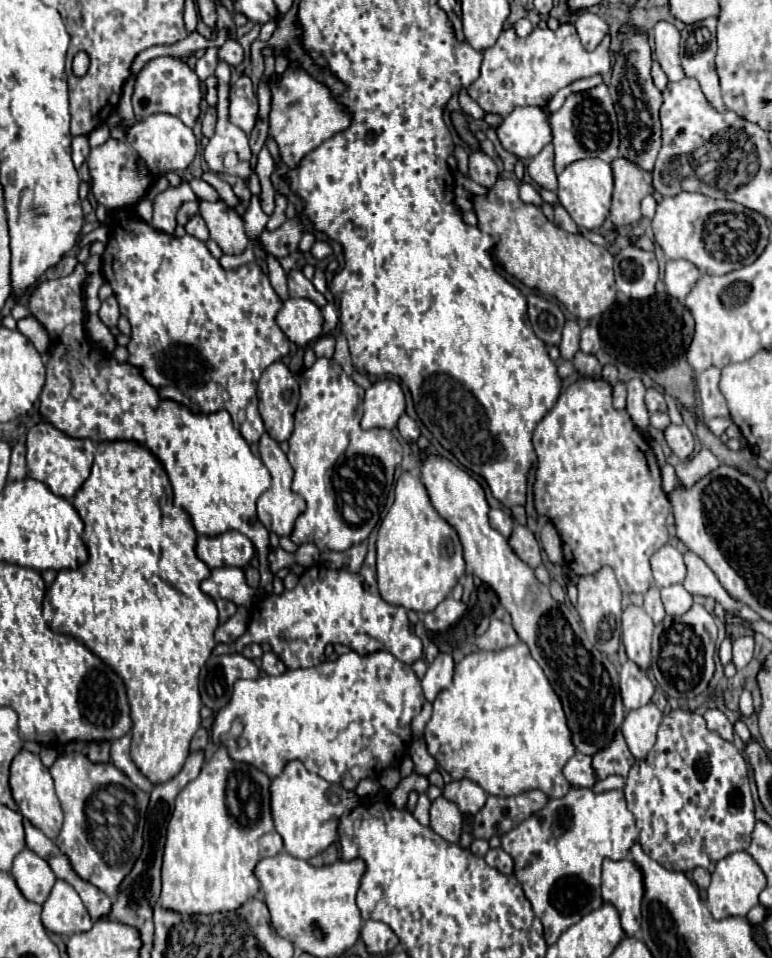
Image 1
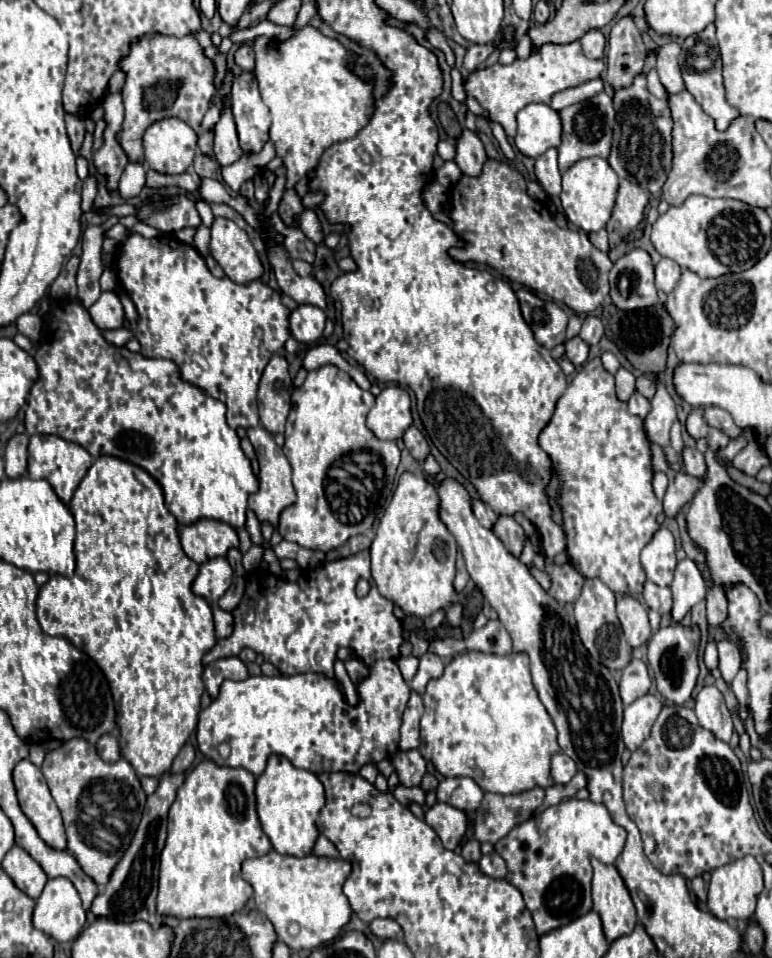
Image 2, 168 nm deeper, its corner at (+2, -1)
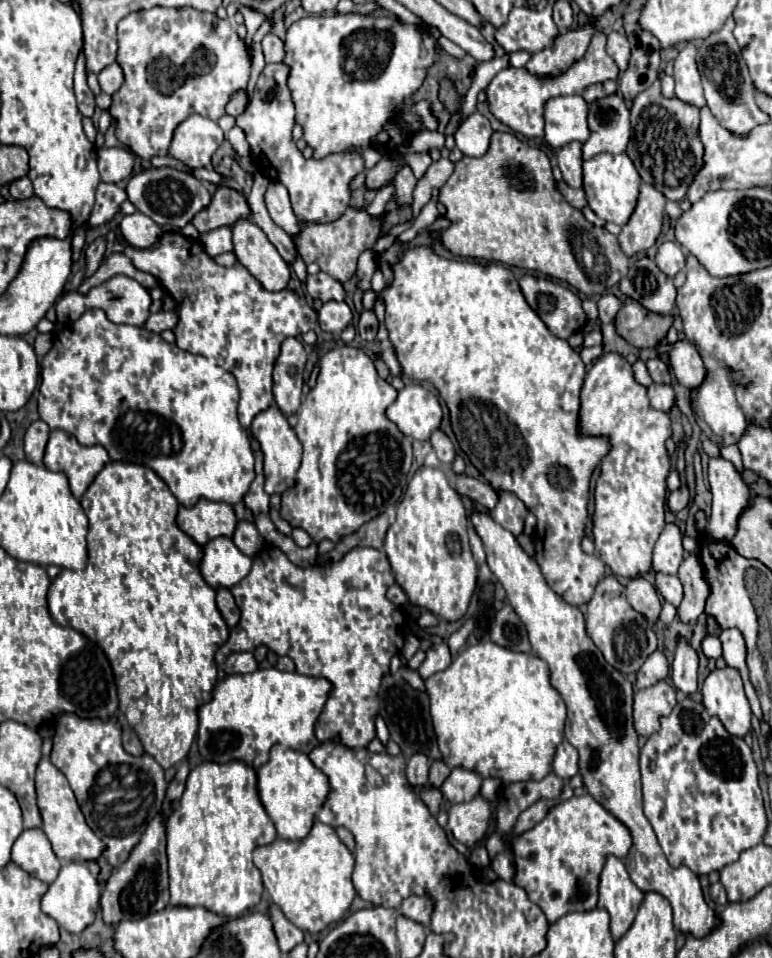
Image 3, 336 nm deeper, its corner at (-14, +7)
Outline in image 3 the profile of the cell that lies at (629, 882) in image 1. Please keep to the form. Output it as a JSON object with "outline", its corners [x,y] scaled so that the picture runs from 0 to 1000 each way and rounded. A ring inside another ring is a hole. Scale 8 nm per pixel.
{"outline":[[[788,894],[775,923],[775,948],[788,950],[795,981],[813,973],[832,939],[834,931],[816,919],[808,900],[798,894]]]}

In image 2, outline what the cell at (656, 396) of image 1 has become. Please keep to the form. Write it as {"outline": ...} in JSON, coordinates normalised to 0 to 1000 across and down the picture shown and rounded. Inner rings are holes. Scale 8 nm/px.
{"outline":[[[826,392],[826,395],[824,395],[824,407],[826,407],[834,415],[839,415],[839,418],[845,418],[847,411],[850,411],[850,403],[847,403],[847,399],[845,399],[839,392]]]}

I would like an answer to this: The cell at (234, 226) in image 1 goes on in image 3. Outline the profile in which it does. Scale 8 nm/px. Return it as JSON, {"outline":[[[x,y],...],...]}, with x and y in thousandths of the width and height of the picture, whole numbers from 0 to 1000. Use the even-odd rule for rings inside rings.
{"outline":[[[308,230],[301,236],[301,244],[308,273],[316,276],[345,303],[368,303],[376,292],[376,280],[345,244],[324,230]]]}

